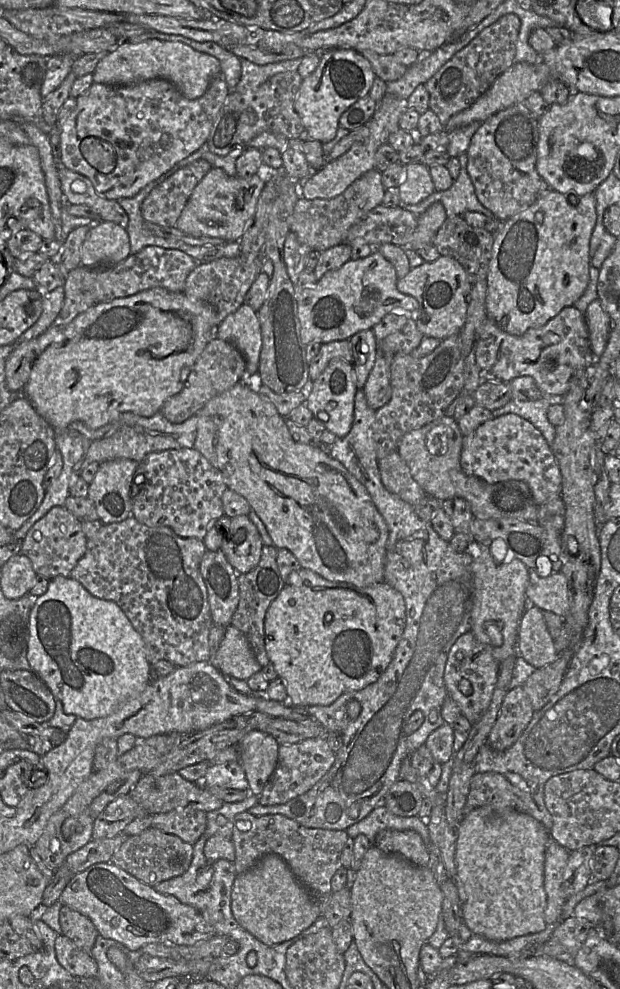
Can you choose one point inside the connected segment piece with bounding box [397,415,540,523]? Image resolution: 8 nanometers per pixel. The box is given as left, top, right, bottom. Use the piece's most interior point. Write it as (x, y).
(432, 452)

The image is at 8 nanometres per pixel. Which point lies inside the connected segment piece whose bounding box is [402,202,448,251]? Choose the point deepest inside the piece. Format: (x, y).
(429, 222)

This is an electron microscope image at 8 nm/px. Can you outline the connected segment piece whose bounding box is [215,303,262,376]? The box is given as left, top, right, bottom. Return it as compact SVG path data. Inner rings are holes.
M243 303L215 329L215 337L233 344L244 356L246 375L258 375L262 335L257 312Z

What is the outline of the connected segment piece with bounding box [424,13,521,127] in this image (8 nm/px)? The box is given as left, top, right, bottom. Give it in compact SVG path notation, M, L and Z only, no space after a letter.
M513 13L501 16L496 22L483 29L466 47L454 54L424 85L429 93L429 109L445 127L449 119L470 107L496 78L515 63L516 42L521 27L520 18Z

